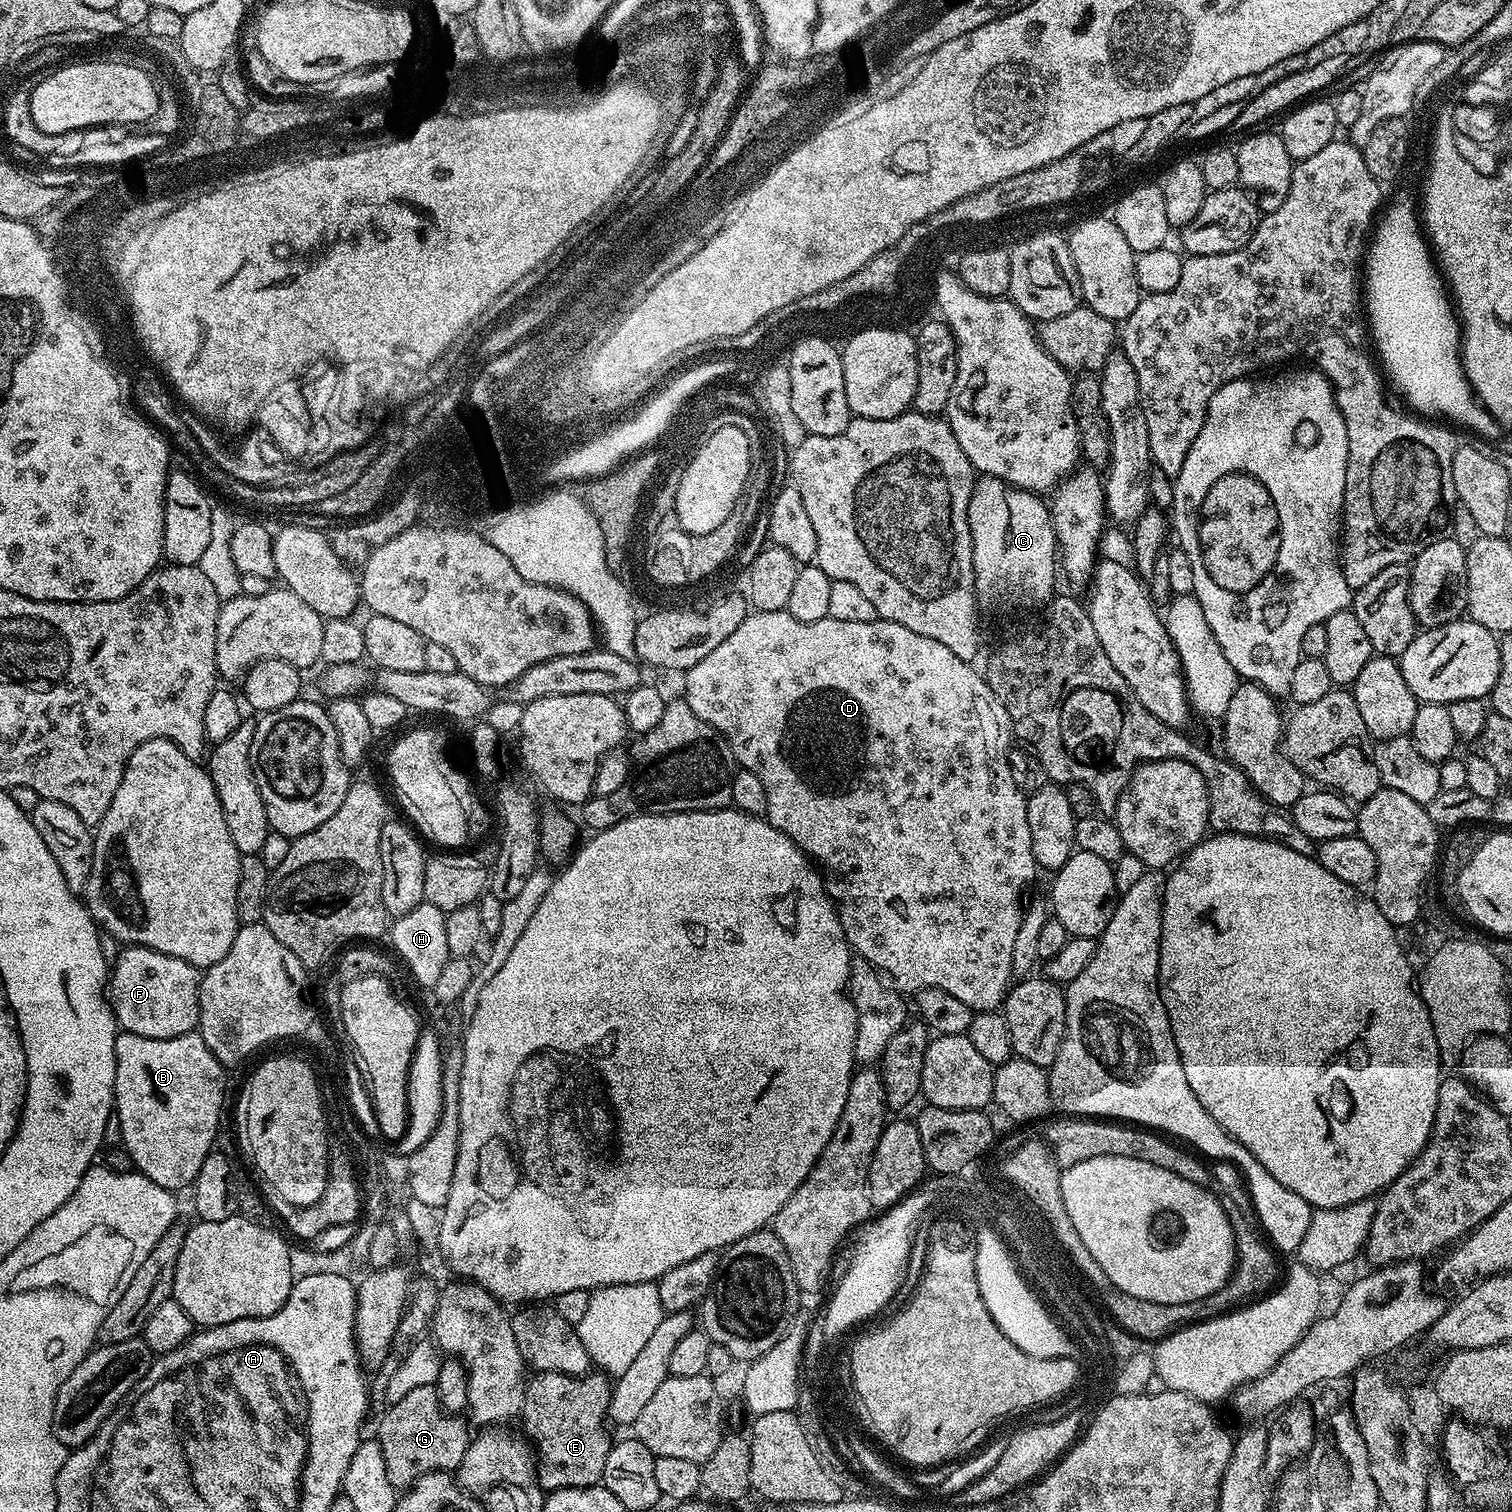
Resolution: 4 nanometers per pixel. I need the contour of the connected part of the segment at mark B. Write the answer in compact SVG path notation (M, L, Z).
M121 1031L116 1038L116 1081L114 1113L122 1128L122 1148L128 1151L135 1171L169 1190L187 1189L195 1181L202 1162L213 1151L216 1131L220 1128L220 1111L224 1108L225 1065L206 1046L199 1031L178 1038L142 1038Z

